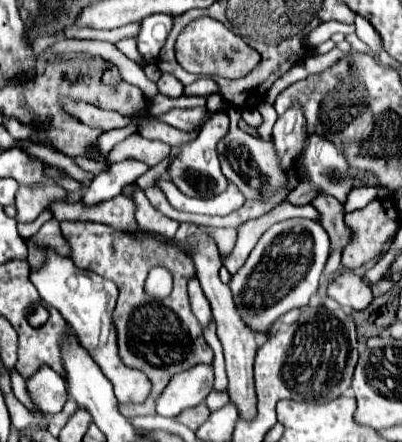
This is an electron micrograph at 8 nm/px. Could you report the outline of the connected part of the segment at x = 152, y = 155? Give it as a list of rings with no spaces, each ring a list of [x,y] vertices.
[[[134,133],[128,139],[124,139],[122,143],[118,143],[110,153],[108,159],[112,161],[122,161],[122,159],[136,159],[142,161],[146,165],[156,165],[162,159],[166,159],[170,153],[170,145],[162,143],[162,141],[150,141],[144,139],[142,135]]]

